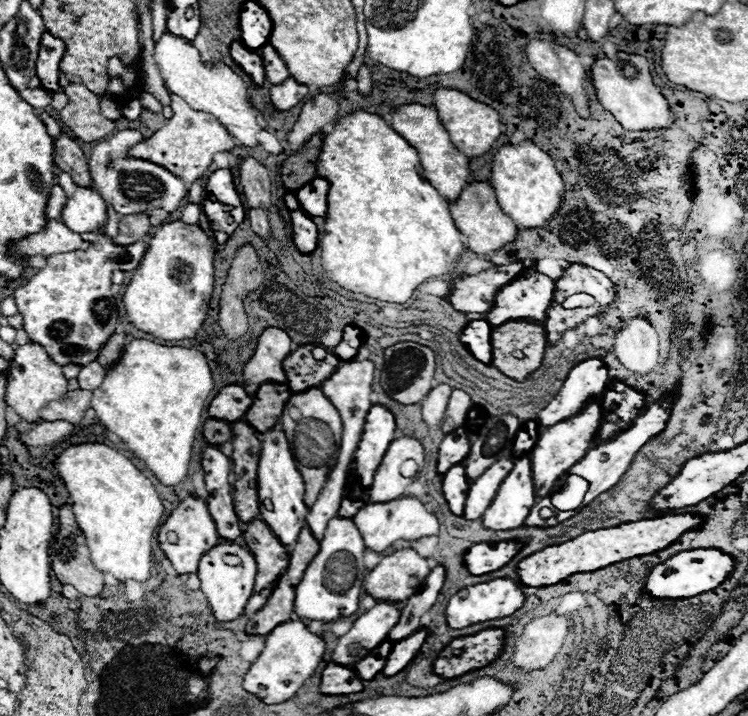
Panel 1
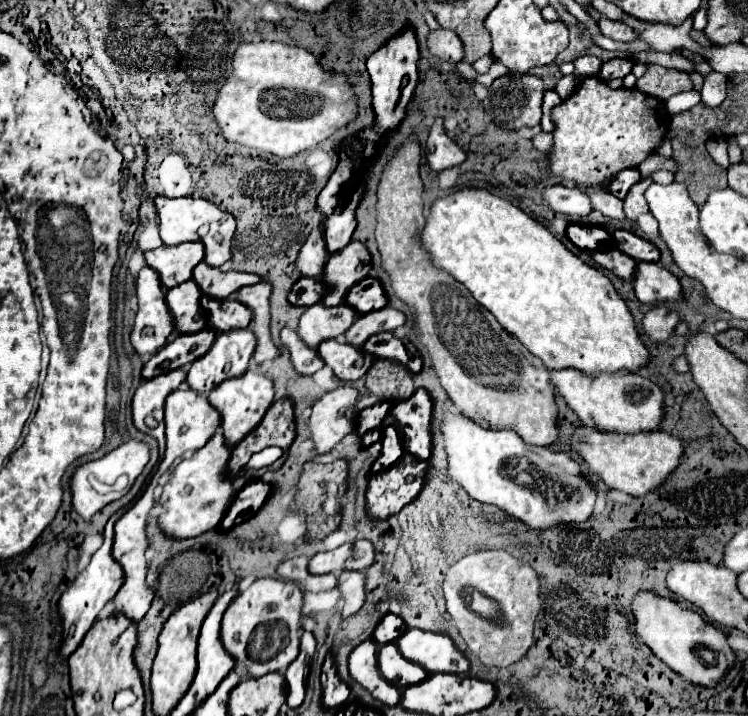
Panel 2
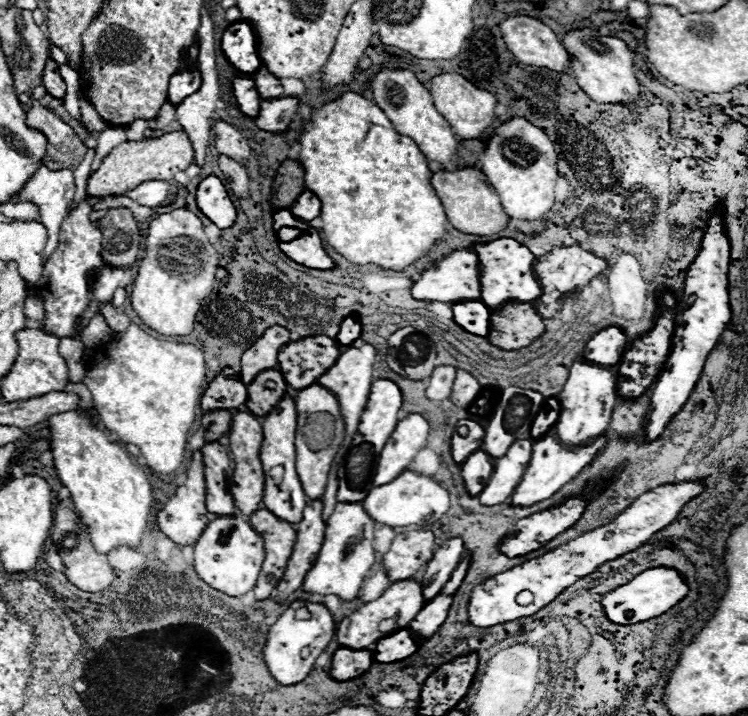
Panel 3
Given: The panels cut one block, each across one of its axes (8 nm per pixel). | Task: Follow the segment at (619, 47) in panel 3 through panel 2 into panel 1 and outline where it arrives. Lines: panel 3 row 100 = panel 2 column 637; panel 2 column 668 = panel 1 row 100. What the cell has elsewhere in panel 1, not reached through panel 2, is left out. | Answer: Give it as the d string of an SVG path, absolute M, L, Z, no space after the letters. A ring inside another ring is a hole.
M618 52L616 60L598 58L592 64L592 82L596 88L596 96L598 96L600 104L604 106L604 110L612 112L614 118L626 130L668 128L676 118L674 110L668 106L660 88L654 86L652 74L648 68L648 60L644 56Z

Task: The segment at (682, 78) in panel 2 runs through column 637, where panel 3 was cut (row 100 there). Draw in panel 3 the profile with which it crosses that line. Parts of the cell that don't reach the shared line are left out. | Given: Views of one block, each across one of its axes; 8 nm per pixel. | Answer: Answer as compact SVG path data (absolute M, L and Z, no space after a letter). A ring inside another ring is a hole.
M88 98L80 100L80 110L82 110L82 120L84 120L86 128L90 128L90 130L94 130L94 132L102 132L102 130L108 128L108 124L106 124L106 122L98 116L98 112L90 106Z

